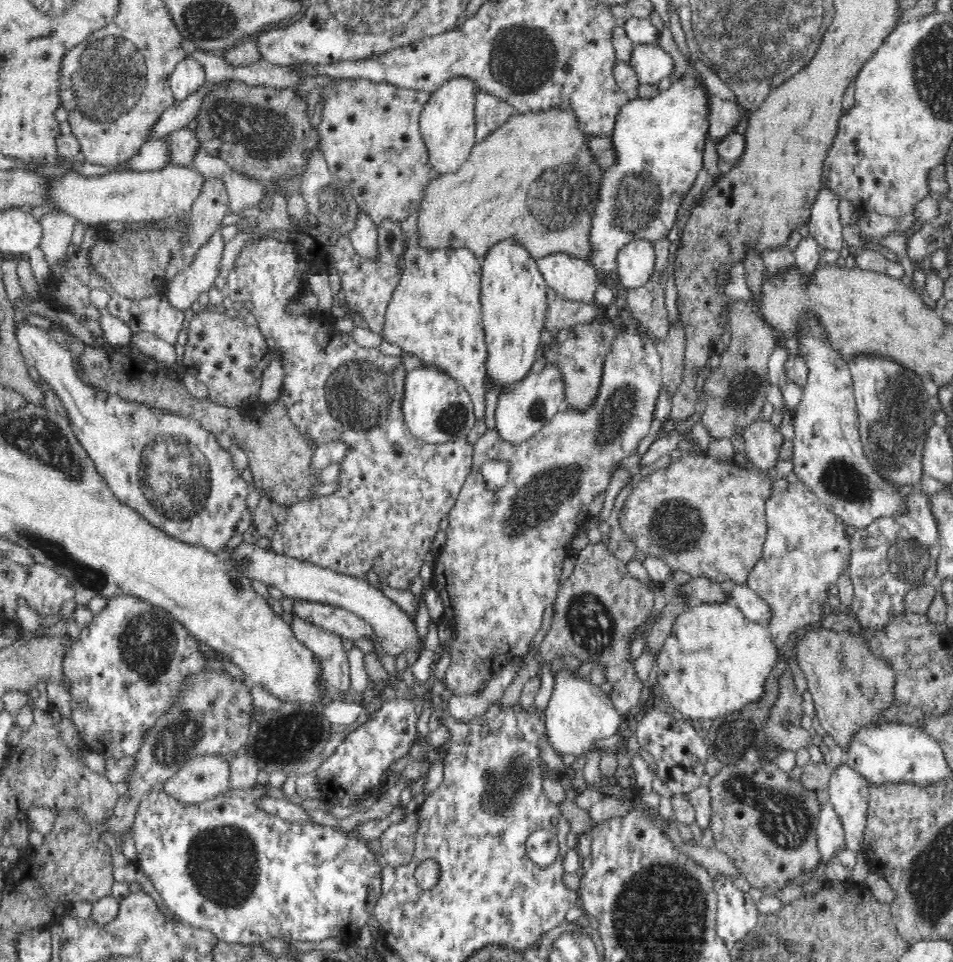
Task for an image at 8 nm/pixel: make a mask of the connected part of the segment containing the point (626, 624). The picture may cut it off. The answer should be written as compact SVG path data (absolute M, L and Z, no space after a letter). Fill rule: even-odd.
M588 544L577 555L572 573L562 582L552 604L550 629L538 648L542 662L574 656L584 663L600 664L611 684L609 695L616 710L628 715L641 710L648 699L648 683L637 677L630 647L638 627L652 612L653 598L650 585L636 580L606 544Z

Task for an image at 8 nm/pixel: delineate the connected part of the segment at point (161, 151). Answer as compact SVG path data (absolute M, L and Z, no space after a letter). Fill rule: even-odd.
M171 134L167 136L150 140L141 146L140 152L131 158L129 162L129 170L157 171L172 165L169 160L169 139Z

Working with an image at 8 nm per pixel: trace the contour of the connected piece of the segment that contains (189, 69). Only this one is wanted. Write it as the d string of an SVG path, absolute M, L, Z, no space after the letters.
M192 58L182 60L171 74L171 89L174 102L186 100L205 82L205 72L202 66Z

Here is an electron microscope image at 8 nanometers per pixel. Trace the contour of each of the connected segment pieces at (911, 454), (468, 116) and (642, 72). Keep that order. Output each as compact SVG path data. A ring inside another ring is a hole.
M856 356L849 361L849 369L868 462L897 488L917 487L923 470L924 443L933 417L931 397L924 390L925 378L890 357Z
M457 76L441 83L429 95L421 115L419 116L419 131L428 153L428 161L438 174L452 173L460 168L461 163L471 153L476 143L475 123L475 92L479 88L464 76Z
M655 43L634 45L628 64L636 72L641 84L657 84L672 73L674 62L670 54Z

